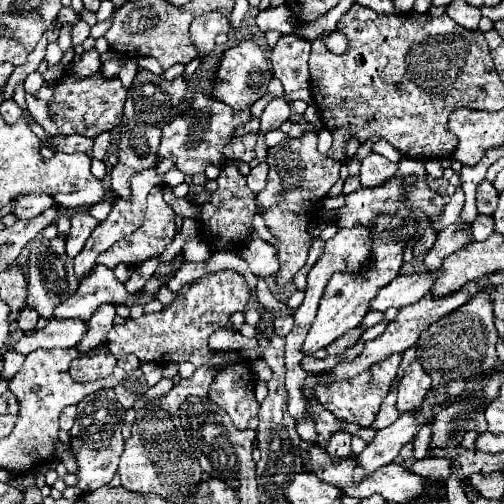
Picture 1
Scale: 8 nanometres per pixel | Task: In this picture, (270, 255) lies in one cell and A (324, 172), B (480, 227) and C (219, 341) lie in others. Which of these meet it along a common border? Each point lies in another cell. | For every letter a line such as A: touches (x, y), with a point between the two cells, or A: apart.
A: touches (278, 260)
B: apart
C: apart

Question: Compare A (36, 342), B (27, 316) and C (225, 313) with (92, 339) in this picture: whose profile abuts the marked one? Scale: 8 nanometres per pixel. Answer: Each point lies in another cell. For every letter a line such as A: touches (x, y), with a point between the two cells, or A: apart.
A: touches (83, 333)
B: apart
C: touches (108, 332)

